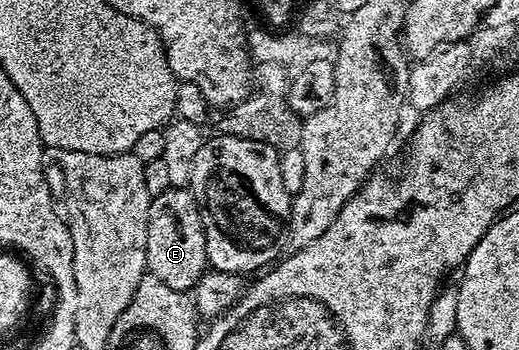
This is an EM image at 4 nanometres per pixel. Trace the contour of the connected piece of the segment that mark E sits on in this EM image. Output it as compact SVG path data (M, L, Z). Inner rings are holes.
M171 188L151 198L146 233L146 268L168 288L193 291L207 273L206 233L202 227L202 211L193 193L186 188Z

